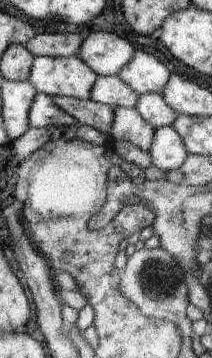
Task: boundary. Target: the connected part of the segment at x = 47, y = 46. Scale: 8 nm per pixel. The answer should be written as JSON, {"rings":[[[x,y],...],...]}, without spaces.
{"rings":[[[40,33],[24,46],[34,56],[71,57],[77,56],[83,38],[77,33]]]}

